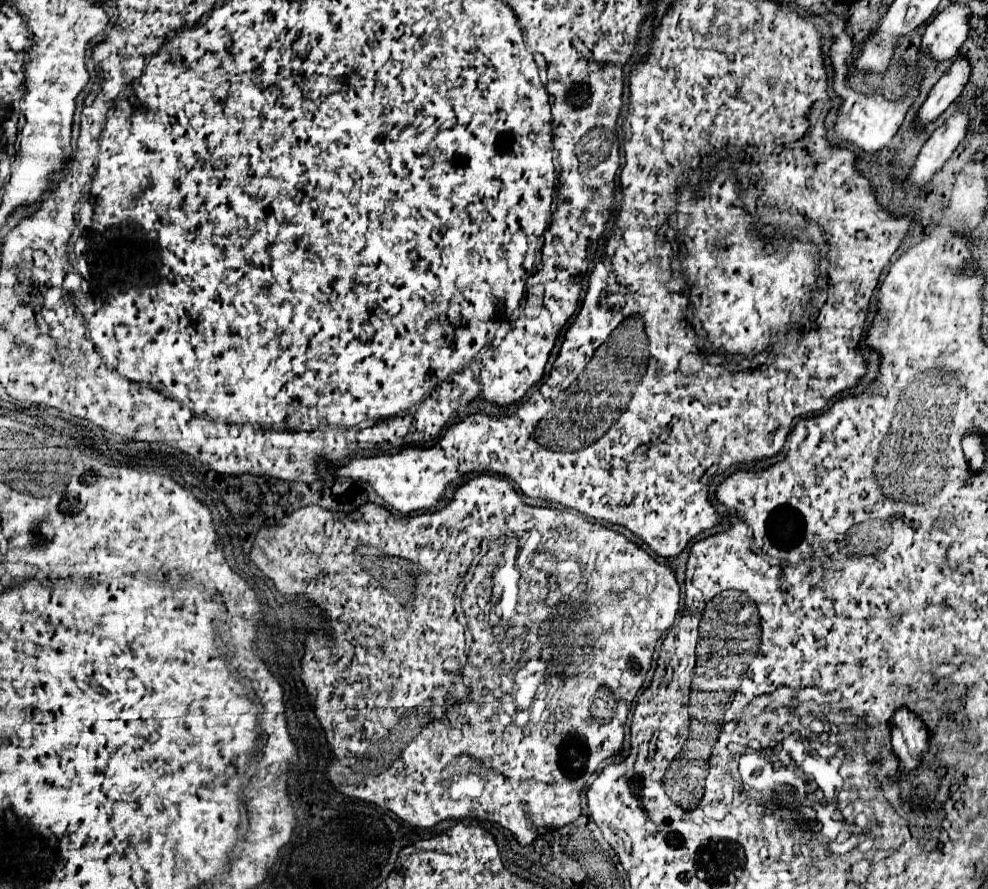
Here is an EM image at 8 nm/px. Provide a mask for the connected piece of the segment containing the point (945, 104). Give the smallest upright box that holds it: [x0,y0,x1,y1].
[917,54,971,128]

